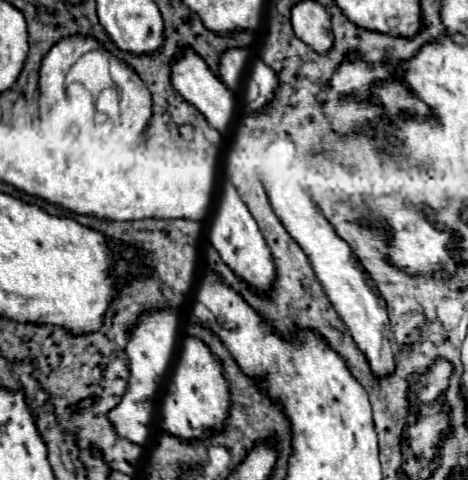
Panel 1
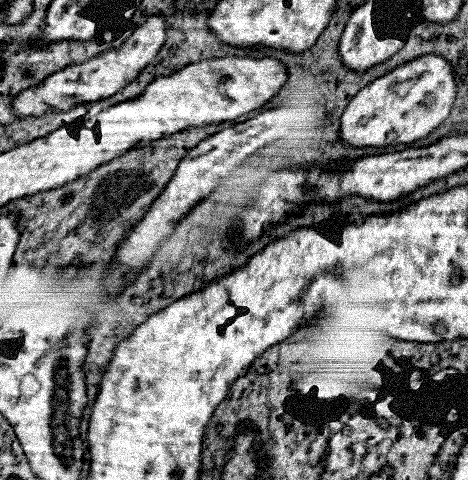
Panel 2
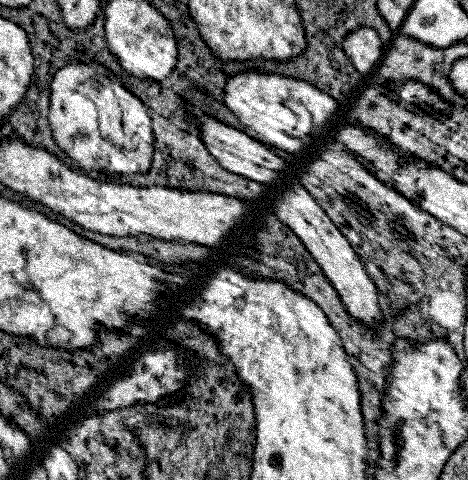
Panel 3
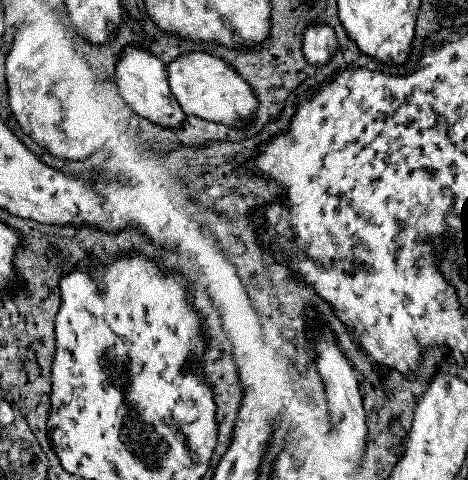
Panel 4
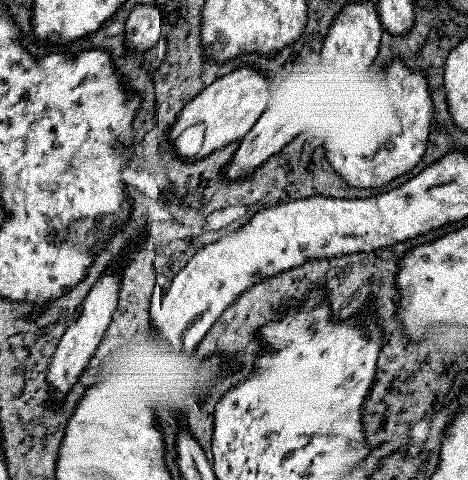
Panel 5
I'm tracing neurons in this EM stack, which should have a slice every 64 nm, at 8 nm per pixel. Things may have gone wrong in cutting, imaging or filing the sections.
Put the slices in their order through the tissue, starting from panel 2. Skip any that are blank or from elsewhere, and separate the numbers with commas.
2, 3, 1, 5, 4

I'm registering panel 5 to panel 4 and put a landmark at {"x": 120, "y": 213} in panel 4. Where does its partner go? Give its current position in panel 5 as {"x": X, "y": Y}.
{"x": 324, "y": 234}

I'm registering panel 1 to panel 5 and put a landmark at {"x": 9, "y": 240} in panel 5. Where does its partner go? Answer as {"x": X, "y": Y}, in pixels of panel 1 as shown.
{"x": 457, "y": 240}

